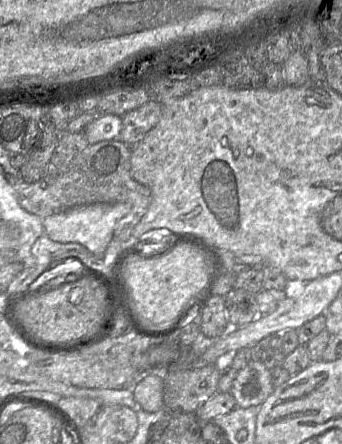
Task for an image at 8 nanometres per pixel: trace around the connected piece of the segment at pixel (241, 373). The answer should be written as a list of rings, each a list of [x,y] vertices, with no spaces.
[[[251,360],[238,370],[230,393],[237,407],[260,406],[273,392],[272,370],[259,360]]]

